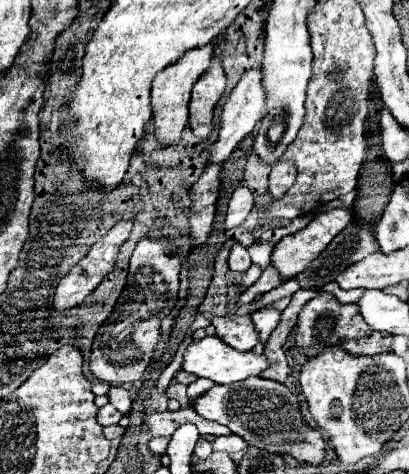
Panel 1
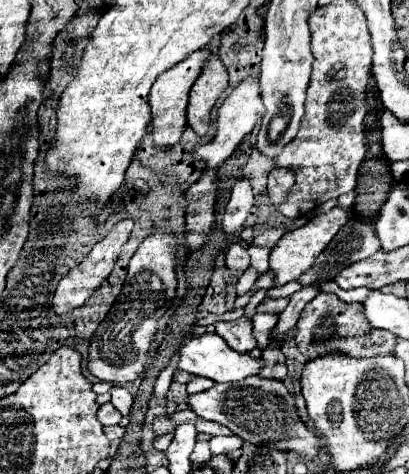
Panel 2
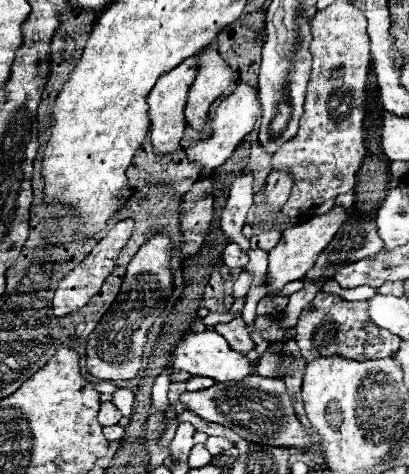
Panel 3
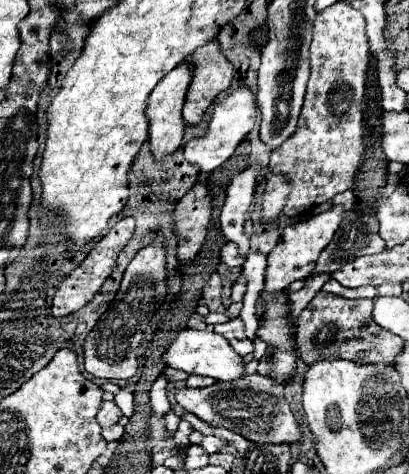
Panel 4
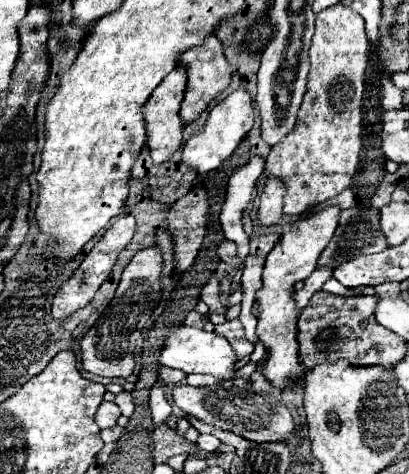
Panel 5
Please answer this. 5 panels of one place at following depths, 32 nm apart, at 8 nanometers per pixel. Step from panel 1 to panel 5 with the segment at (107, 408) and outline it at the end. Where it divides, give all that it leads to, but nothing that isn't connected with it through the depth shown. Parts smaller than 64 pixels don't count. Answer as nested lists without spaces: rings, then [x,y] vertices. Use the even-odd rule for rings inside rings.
[[[102,402],[98,412],[96,412],[96,424],[100,428],[110,428],[118,422],[120,418],[120,408],[114,402]]]

